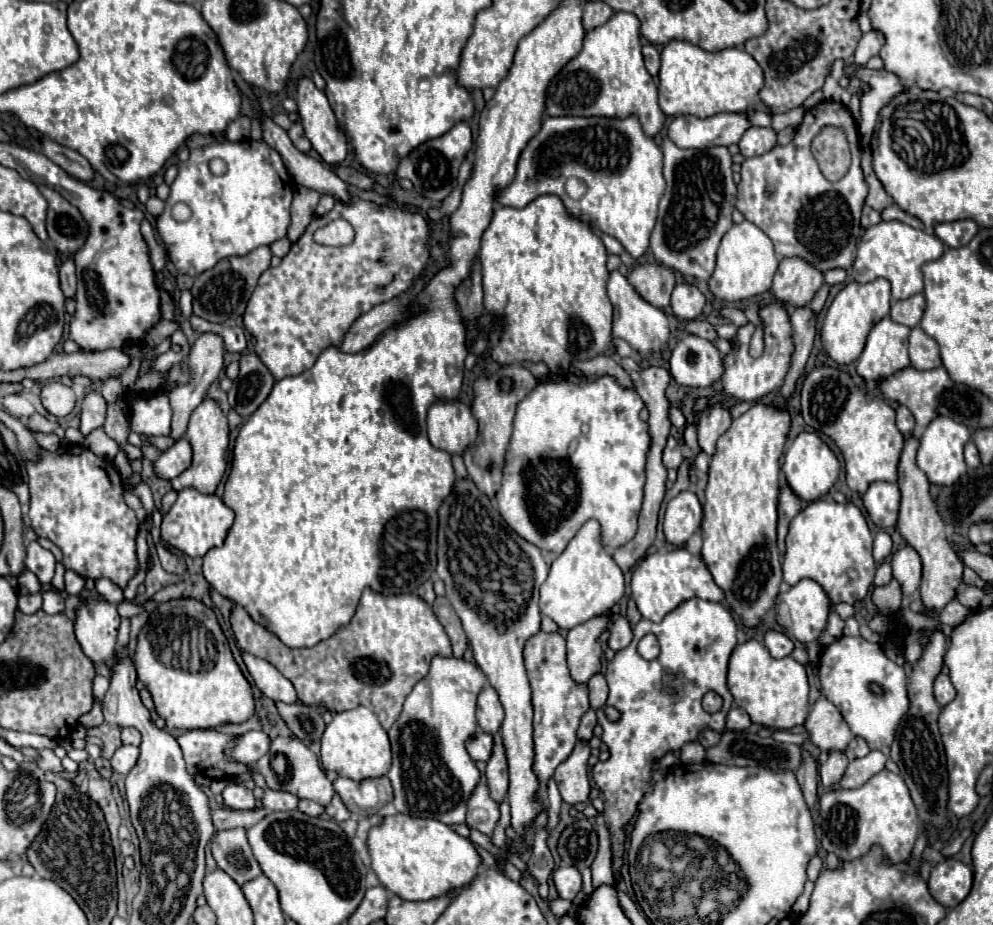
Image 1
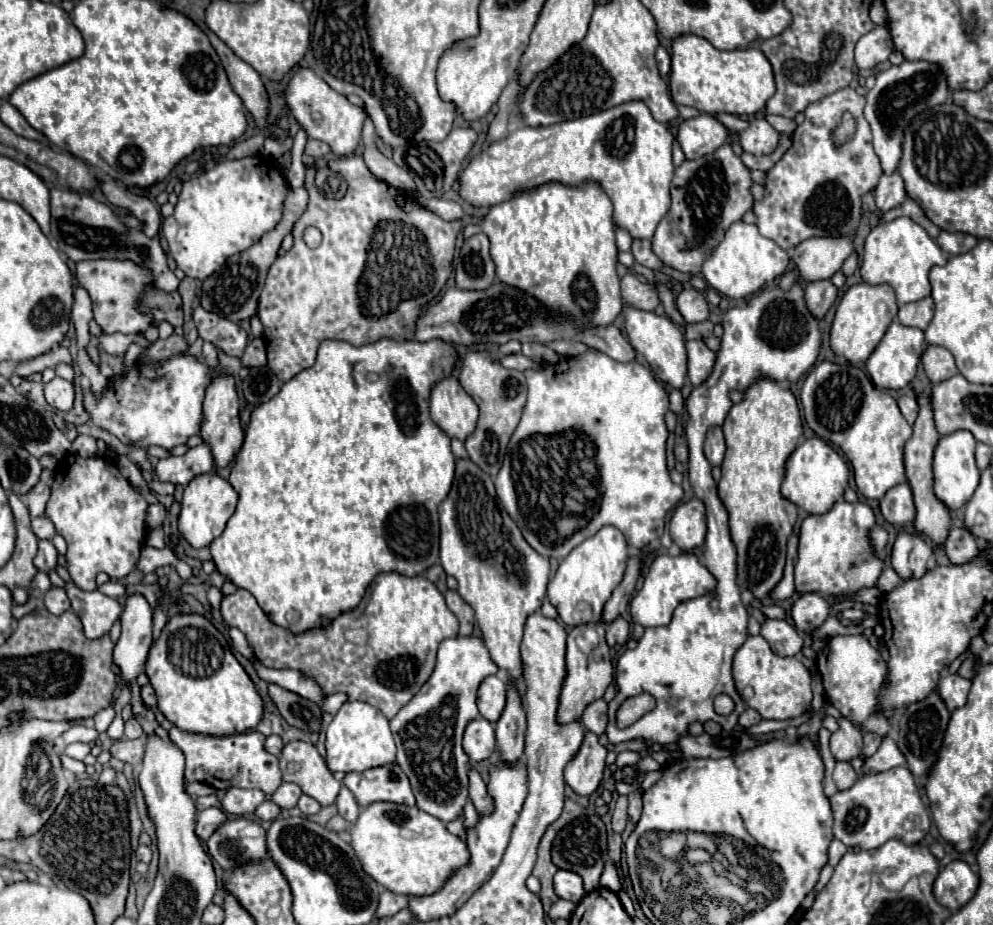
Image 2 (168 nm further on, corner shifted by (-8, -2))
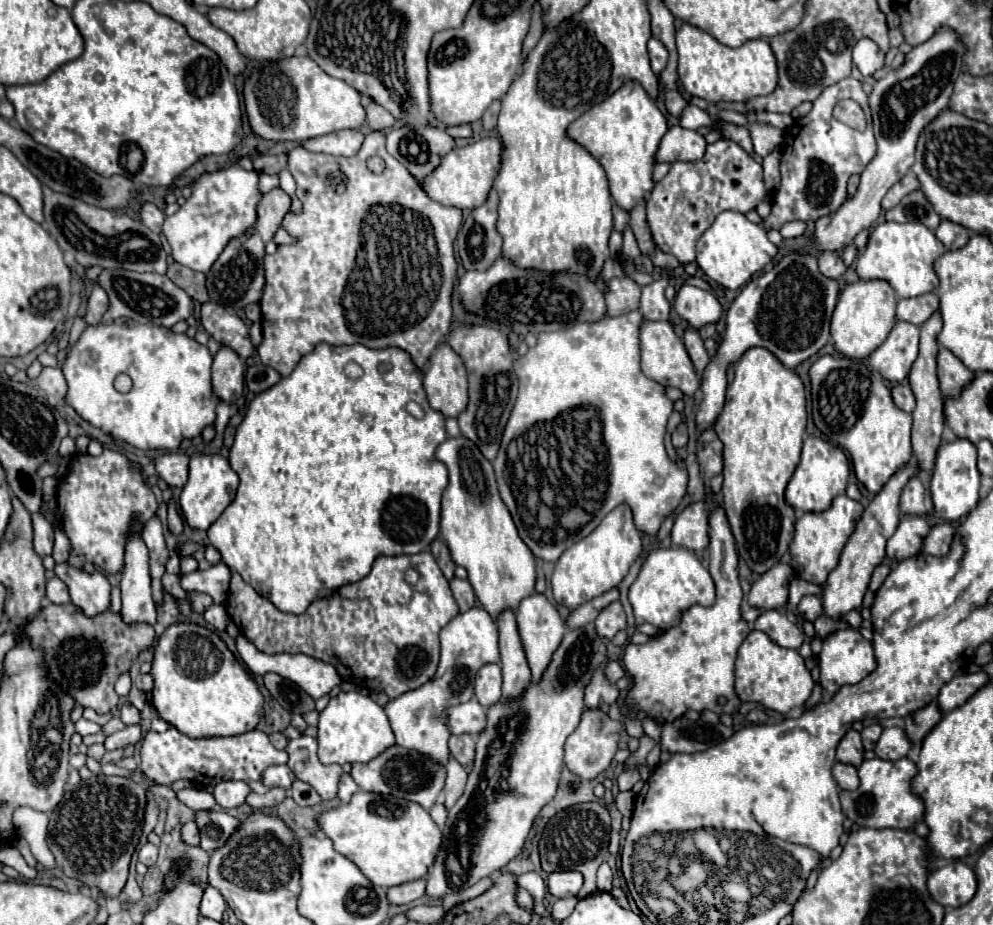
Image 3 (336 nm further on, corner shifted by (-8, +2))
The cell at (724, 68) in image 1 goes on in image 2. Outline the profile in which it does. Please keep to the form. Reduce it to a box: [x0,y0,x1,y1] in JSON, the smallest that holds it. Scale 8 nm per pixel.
[669,34,775,116]

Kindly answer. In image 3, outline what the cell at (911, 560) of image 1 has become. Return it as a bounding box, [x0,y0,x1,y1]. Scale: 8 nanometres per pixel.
[887,516,929,562]

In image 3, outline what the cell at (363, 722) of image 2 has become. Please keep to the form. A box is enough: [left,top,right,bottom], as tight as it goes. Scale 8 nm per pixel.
[317,692,395,764]

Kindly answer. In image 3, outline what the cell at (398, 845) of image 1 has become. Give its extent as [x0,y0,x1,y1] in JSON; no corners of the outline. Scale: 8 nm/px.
[319,792,443,888]

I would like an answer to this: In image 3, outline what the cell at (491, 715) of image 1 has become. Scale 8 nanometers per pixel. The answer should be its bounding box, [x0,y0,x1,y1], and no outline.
[475,664,501,708]

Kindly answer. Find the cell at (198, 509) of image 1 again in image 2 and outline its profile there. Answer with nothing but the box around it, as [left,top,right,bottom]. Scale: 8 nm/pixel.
[179,472,237,548]

